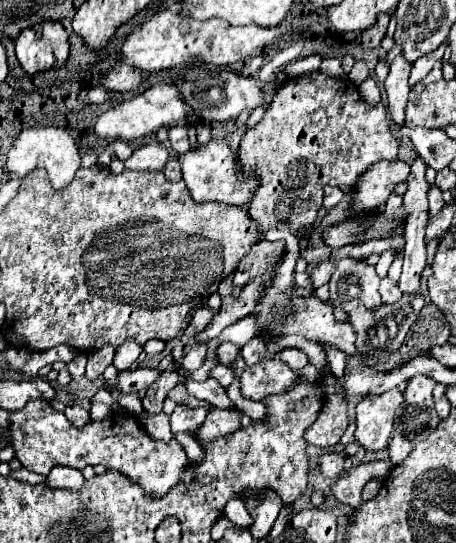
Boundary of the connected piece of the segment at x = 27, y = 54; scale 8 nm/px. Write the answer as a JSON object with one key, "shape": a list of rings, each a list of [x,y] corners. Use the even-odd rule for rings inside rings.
{"shape":[[[42,21],[16,37],[16,57],[28,75],[68,61],[68,33],[60,21]]]}

